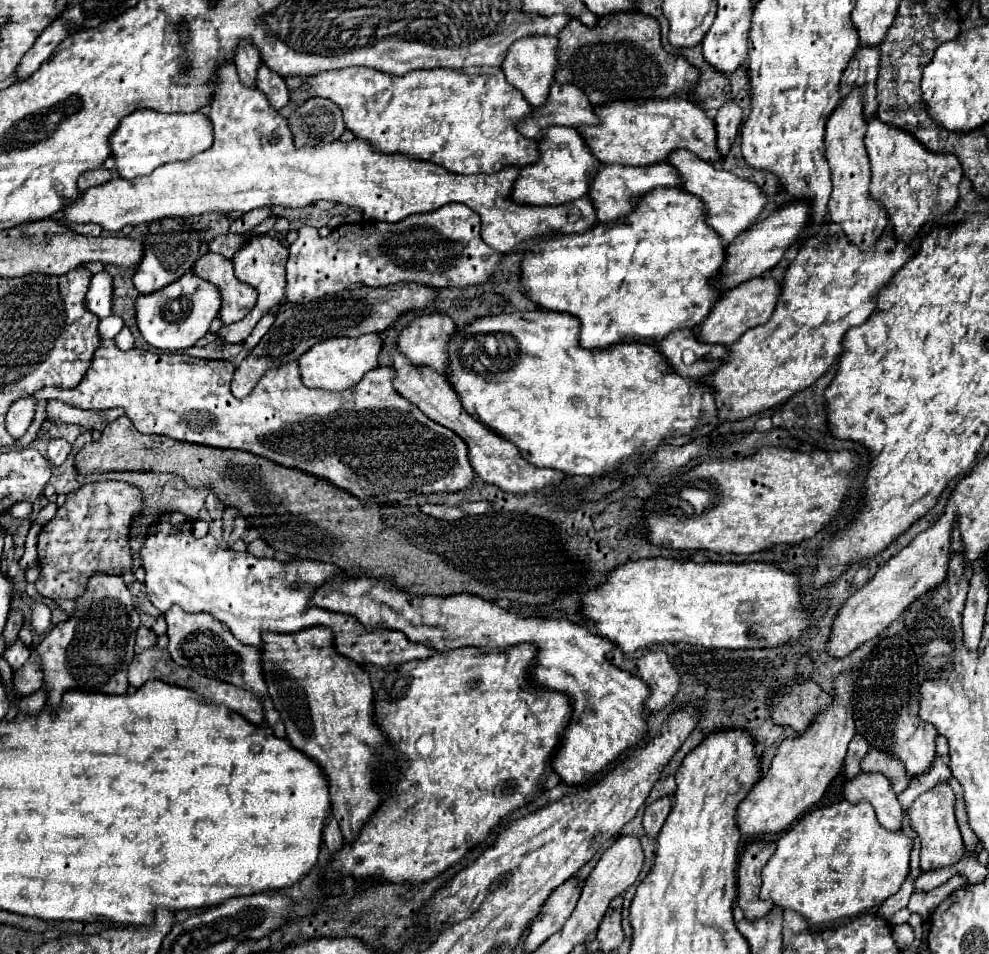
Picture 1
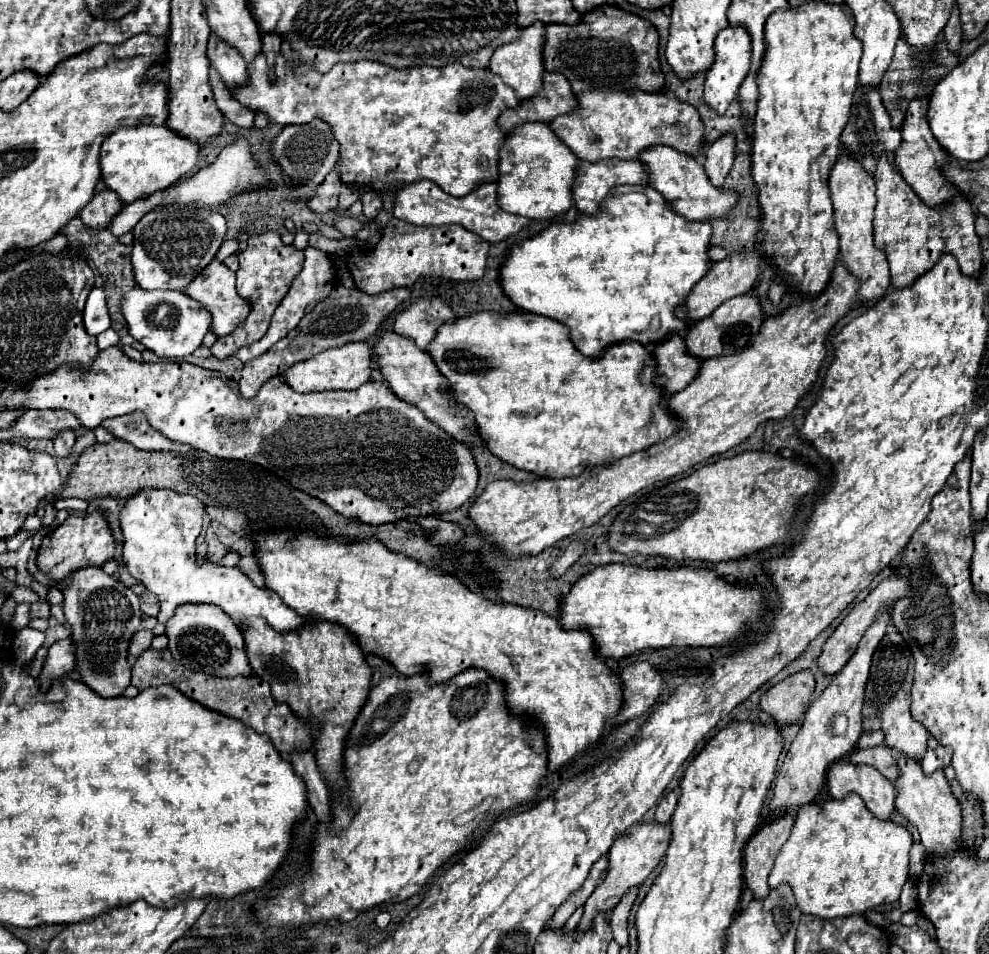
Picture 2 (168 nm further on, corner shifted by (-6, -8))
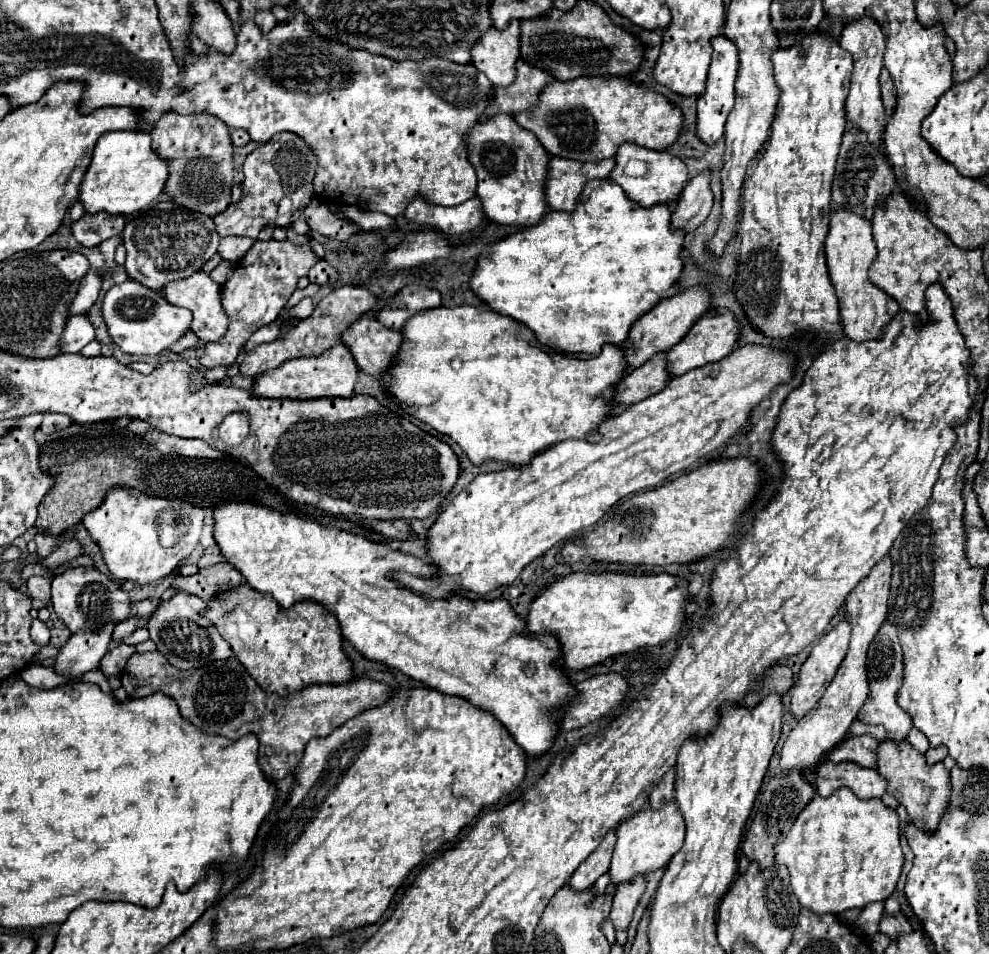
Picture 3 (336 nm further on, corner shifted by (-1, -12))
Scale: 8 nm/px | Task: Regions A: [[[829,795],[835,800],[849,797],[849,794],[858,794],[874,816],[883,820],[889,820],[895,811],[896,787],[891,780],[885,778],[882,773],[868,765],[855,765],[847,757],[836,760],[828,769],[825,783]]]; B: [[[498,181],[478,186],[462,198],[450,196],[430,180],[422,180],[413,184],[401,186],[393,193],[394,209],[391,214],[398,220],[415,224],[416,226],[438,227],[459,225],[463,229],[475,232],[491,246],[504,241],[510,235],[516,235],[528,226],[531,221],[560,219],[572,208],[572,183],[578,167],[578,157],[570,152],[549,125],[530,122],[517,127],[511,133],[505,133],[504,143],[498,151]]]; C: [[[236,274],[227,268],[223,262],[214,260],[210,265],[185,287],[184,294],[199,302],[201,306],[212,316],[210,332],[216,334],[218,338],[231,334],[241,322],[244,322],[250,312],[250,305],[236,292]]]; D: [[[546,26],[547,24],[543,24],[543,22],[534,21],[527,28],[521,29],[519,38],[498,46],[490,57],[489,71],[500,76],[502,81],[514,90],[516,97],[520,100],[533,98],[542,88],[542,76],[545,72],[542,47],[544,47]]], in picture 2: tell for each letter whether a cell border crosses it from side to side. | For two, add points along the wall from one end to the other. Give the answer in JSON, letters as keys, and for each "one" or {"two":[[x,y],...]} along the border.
{"A":"one","B":{"two":[[496,183],[496,202],[506,211],[522,215],[530,221]]},"C":"one","D":"one"}

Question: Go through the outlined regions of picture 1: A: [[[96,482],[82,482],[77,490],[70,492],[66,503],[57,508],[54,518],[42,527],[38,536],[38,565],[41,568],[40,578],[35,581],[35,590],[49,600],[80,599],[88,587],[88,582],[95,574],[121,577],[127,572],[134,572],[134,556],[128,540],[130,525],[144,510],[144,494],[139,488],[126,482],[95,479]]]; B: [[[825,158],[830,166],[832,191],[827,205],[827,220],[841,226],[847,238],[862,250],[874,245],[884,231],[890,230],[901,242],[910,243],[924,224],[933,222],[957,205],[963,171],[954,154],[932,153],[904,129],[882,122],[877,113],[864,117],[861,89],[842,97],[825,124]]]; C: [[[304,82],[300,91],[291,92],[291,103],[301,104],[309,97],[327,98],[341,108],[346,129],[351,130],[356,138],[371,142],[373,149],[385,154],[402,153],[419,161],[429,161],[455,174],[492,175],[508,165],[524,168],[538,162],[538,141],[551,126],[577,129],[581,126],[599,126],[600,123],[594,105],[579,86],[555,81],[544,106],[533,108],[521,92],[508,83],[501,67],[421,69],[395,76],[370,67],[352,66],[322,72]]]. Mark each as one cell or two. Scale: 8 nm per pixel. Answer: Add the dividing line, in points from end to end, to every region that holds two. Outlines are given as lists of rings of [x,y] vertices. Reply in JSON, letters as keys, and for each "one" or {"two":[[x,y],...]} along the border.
{"A":"one","B":{"two":[[866,117],[863,144],[871,176],[868,192],[884,208],[889,219],[889,229]]},"C":{"two":[[533,108],[531,114],[518,129],[526,137],[537,143]]}}

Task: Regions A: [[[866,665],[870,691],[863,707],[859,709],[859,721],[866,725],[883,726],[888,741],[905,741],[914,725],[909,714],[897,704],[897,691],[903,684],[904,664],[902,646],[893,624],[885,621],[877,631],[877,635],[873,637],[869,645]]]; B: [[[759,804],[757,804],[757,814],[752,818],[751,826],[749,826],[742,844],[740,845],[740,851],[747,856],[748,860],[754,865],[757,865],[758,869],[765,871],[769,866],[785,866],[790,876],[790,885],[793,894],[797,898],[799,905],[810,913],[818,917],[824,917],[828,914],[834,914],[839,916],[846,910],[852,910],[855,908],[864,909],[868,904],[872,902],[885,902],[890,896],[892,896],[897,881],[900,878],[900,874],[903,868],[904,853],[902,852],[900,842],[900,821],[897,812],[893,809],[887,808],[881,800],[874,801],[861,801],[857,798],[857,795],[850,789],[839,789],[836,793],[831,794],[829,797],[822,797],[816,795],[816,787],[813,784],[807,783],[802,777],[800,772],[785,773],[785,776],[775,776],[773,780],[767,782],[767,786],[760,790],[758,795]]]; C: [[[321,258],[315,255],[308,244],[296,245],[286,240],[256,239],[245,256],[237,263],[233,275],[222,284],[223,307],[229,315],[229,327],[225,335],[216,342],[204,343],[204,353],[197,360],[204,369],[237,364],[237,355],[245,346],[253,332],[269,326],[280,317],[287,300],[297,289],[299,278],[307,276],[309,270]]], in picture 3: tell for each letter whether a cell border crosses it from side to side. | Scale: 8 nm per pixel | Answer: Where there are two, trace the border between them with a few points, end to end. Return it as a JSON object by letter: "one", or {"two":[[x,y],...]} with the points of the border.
{"A":"one","B":{"two":[[815,794],[802,808],[784,837],[774,846],[774,864]]},"C":"one"}

